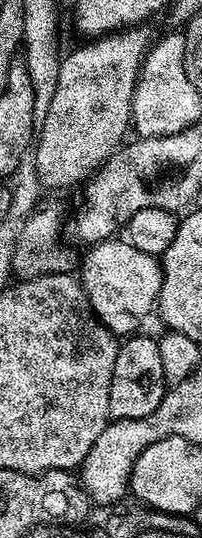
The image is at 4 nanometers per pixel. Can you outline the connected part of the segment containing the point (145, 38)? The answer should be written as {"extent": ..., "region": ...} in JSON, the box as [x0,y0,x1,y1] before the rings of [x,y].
{"extent":[31,26,155,188],"region":[[[134,26],[90,39],[82,48],[64,53],[59,66],[59,82],[55,85],[55,94],[51,97],[51,106],[47,106],[47,118],[39,122],[35,147],[31,152],[37,173],[42,178],[57,176],[57,184],[61,188],[69,188],[77,183],[80,185],[121,147],[126,139],[125,131],[128,133],[131,128],[133,86],[141,72],[145,54],[154,40],[155,35],[153,36],[149,26]]]}

